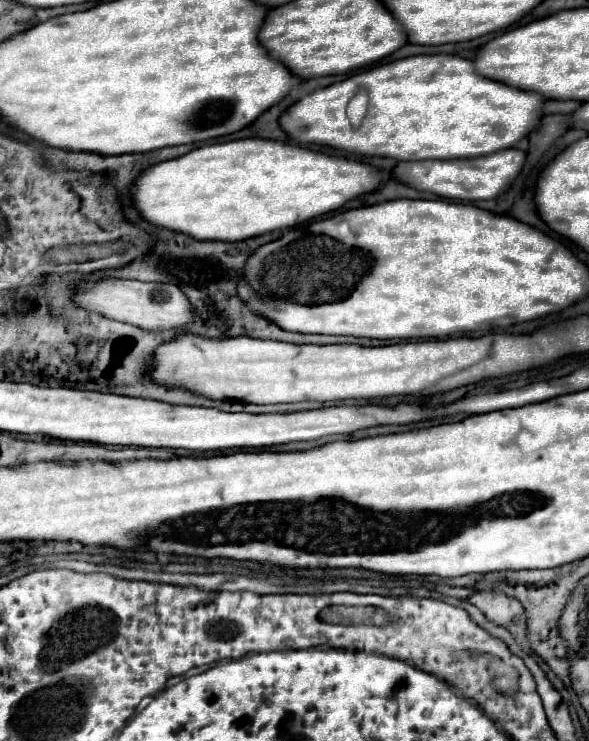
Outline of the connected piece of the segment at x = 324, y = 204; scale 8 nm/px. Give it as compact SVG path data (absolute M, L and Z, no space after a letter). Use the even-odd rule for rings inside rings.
M240 139L204 145L178 159L162 161L152 169L144 169L144 173L140 173L140 177L132 183L130 197L140 217L154 227L168 227L176 233L188 233L188 237L196 237L200 241L242 241L274 229L294 227L312 217L336 211L346 201L378 189L384 177L390 177L390 171L384 173L360 161L330 157L326 153L316 153L280 141Z

